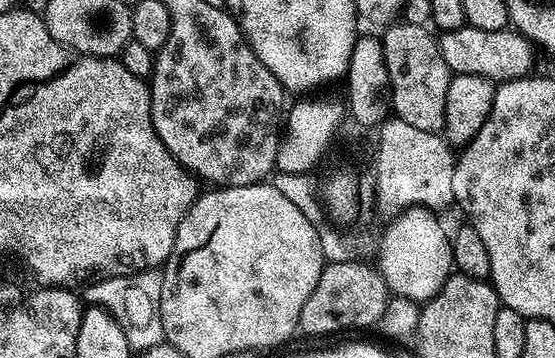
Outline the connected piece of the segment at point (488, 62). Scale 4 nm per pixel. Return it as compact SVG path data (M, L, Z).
M466 25L444 32L440 36L439 46L443 61L447 61L453 75L478 75L494 81L523 79L530 74L529 66L533 63L534 48L530 40L513 29L488 31Z

